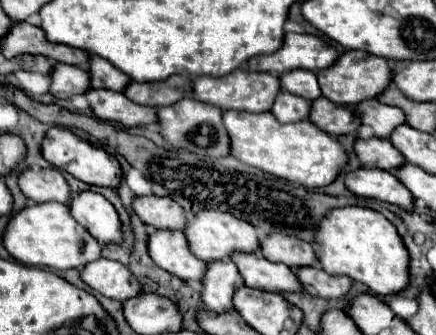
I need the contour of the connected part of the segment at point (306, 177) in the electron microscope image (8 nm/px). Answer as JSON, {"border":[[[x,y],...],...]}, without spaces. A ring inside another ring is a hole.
{"border":[[[224,111],[224,127],[230,137],[230,153],[252,167],[258,167],[270,175],[300,183],[308,189],[324,187],[334,181],[338,171],[346,165],[346,153],[342,145],[320,131],[308,119],[296,123],[278,123],[270,111],[266,113],[242,113],[242,111]]]}

